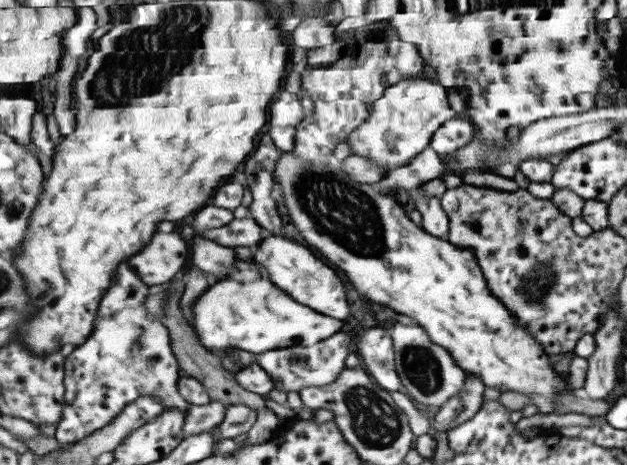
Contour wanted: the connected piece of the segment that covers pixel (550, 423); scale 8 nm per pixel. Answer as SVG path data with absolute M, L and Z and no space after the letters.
M567 413L567 414L534 414L531 417L522 417L515 423L517 431L527 428L541 428L548 430L559 427L592 427L605 421L604 415L601 417L589 417L588 415Z

